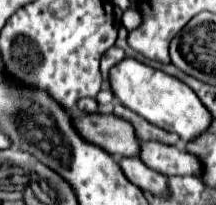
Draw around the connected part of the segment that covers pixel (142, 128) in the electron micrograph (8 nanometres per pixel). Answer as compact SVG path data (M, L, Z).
M121 103L115 105L115 115L127 119L133 129L135 129L135 135L141 139L141 141L159 141L159 143L167 143L167 145L177 145L179 143L179 135L177 133L167 133L155 125L151 125L149 121L143 121L143 117L139 117L137 113L133 113L131 109L123 107Z

